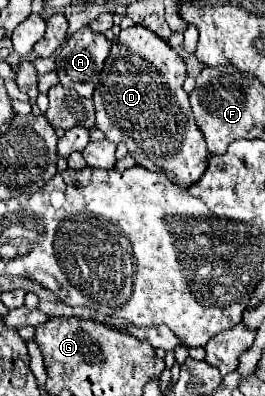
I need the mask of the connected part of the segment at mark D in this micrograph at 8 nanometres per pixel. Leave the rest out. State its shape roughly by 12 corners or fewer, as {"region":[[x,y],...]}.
{"region":[[143,26],[113,40],[97,128],[193,186],[209,152],[183,58]]}

